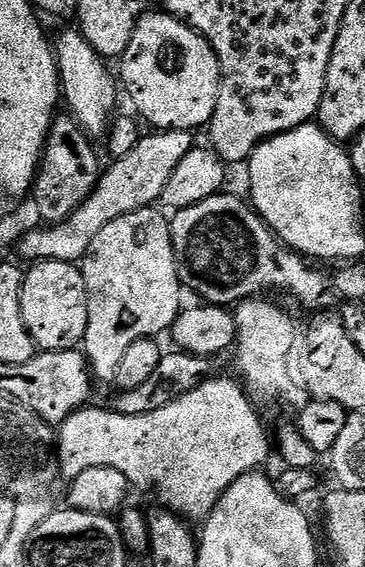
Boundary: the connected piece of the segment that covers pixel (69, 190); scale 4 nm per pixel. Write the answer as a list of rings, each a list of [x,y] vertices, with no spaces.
[[[60,113],[53,119],[40,160],[40,169],[30,192],[31,198],[38,203],[45,224],[51,225],[68,218],[95,189],[102,174],[102,166],[92,143],[93,140],[76,124],[71,114]]]

